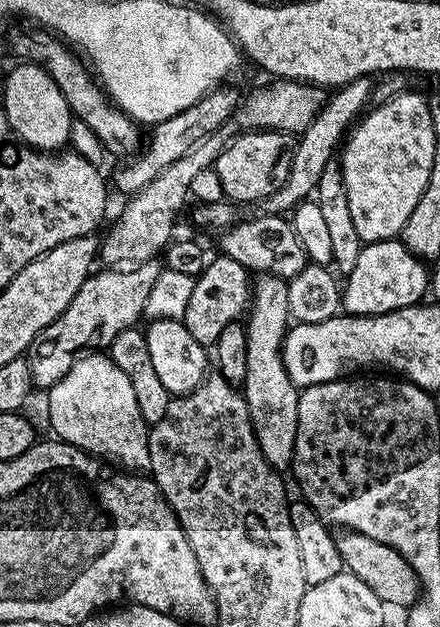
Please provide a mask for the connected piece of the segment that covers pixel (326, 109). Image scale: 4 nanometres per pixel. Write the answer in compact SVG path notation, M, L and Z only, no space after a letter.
M365 77L356 79L354 83L346 83L344 87L336 90L332 95L334 96L330 100L328 98L318 111L315 121L311 123L305 132L300 134L294 146L291 173L289 174L288 181L277 189L275 193L262 200L261 209L264 214L288 214L298 204L310 198L316 192L319 179L323 175L323 170L330 166L336 151L344 142L350 127L366 110L365 102L367 104L370 102L370 80Z

